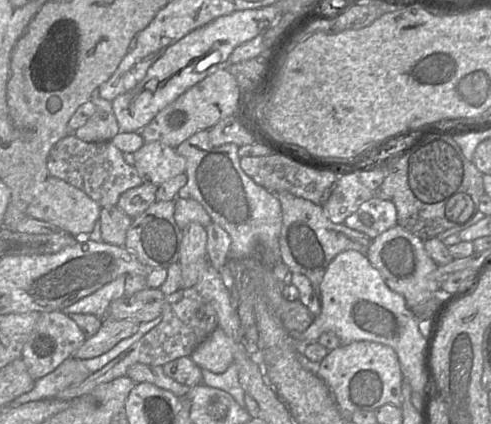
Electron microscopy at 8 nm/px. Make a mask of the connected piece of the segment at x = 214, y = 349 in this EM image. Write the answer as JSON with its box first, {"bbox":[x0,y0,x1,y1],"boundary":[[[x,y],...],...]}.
{"bbox":[192,327,234,373],"boundary":[[[217,327],[192,353],[192,360],[201,369],[224,373],[234,363],[234,341]]]}

